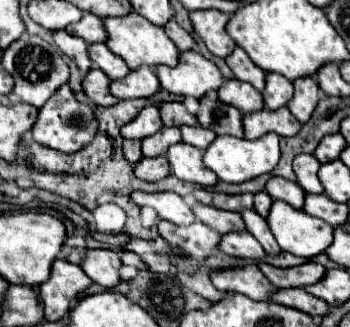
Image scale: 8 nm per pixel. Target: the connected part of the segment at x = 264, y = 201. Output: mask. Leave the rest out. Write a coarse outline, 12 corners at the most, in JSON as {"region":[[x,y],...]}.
{"region":[[266,191],[254,195],[254,209],[268,215],[272,197]]}

